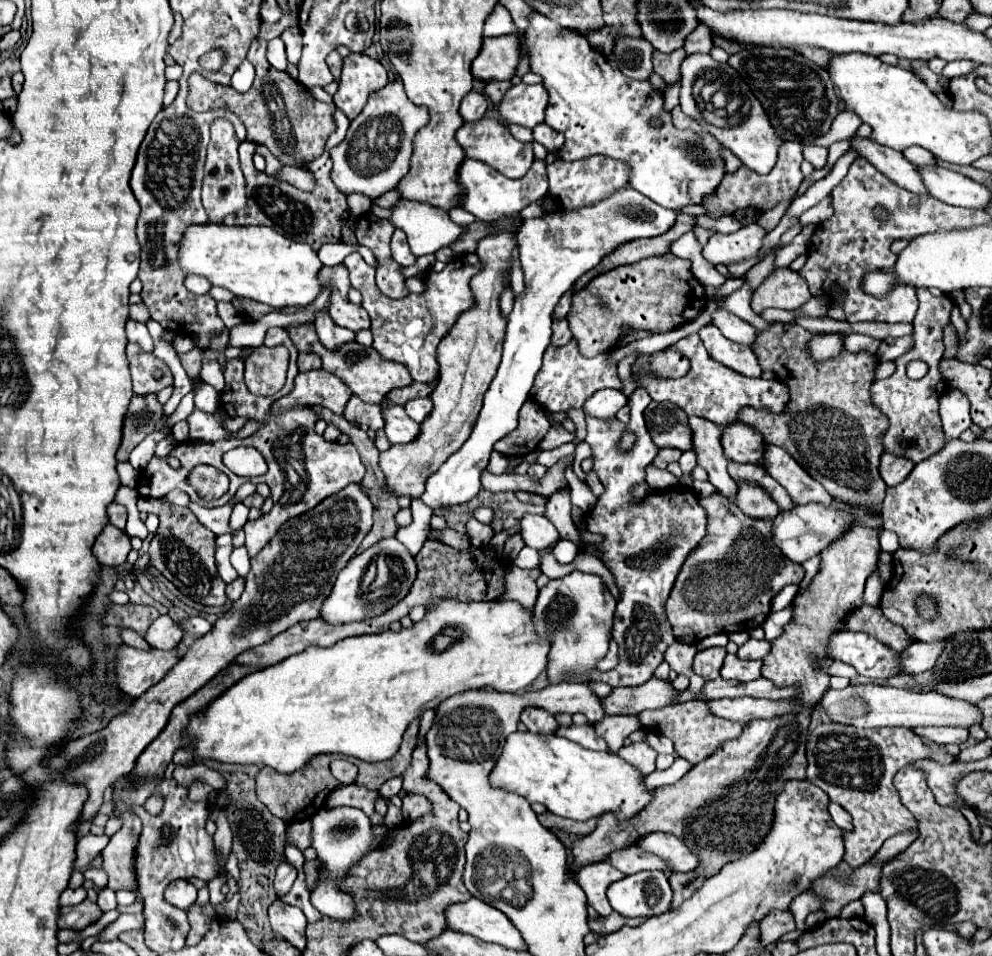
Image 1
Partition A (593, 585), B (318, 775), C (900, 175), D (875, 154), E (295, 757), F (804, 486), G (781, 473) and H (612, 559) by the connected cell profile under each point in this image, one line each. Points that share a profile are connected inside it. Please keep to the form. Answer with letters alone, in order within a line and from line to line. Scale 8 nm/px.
A
B
C D
E
F G
H

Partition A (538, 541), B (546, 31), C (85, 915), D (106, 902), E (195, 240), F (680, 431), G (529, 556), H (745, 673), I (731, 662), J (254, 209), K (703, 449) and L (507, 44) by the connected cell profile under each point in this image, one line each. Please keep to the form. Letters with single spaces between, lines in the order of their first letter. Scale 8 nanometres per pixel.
A
B
C
D
E
F
G
H I
J
K
L

